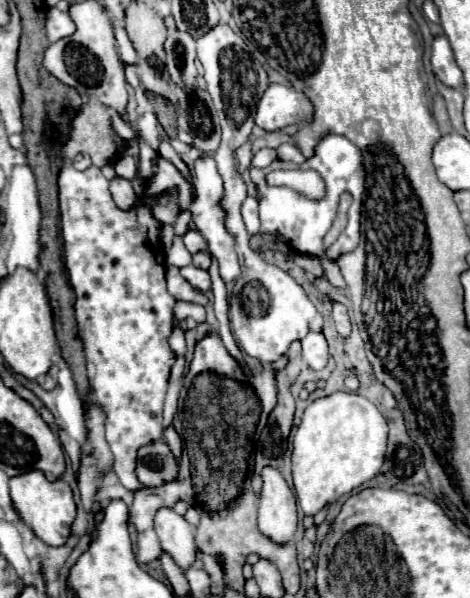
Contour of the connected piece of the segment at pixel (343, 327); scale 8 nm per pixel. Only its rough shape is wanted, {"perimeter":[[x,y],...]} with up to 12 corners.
{"perimeter":[[334,303],[332,317],[342,337],[350,333],[346,307]]}

